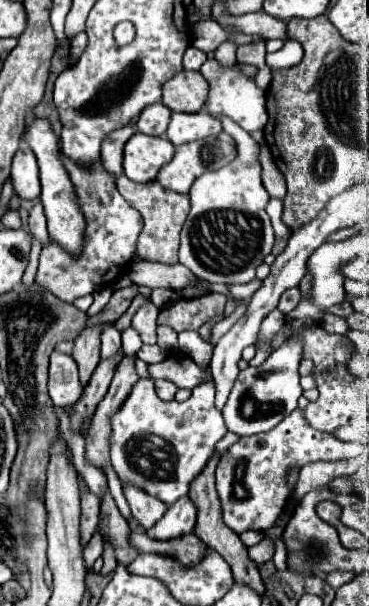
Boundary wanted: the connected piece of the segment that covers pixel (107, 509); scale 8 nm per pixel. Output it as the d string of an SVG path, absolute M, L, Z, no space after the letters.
M110 493L104 495L100 509L102 509L100 511L100 527L102 527L104 539L114 541L116 557L120 563L132 563L140 555L140 551L134 551L134 547L130 547L130 527L128 527L126 519L120 515Z

